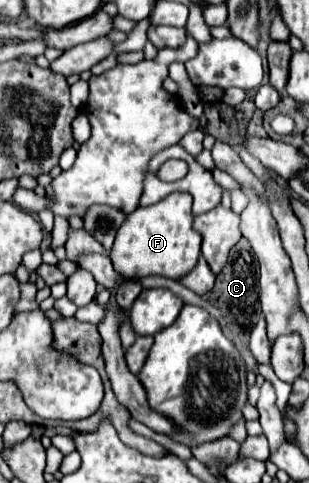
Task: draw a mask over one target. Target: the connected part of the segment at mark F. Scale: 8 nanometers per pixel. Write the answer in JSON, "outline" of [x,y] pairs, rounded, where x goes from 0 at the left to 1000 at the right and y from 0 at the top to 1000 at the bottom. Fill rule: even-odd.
{"outline":[[[550,400],[544,408],[531,408],[524,416],[511,416],[498,424],[447,429],[440,437],[427,437],[408,449],[408,458],[395,462],[395,470],[382,474],[375,499],[369,499],[362,516],[350,520],[350,532],[369,549],[369,557],[382,557],[388,569],[401,569],[401,578],[472,573],[472,569],[589,578],[595,569],[608,569],[634,553],[634,540],[647,532],[647,487],[621,474],[615,429],[621,429],[621,412],[615,412],[608,400]]]}

